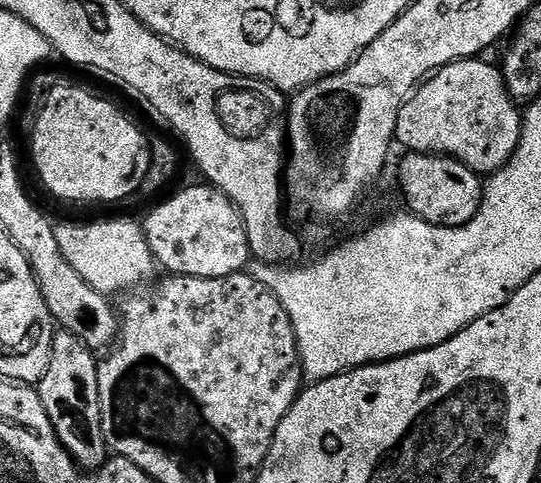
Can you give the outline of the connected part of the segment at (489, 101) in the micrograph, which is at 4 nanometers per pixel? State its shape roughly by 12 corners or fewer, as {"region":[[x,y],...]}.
{"region":[[464,58],[403,103],[395,142],[495,174],[519,143],[502,73]]}

